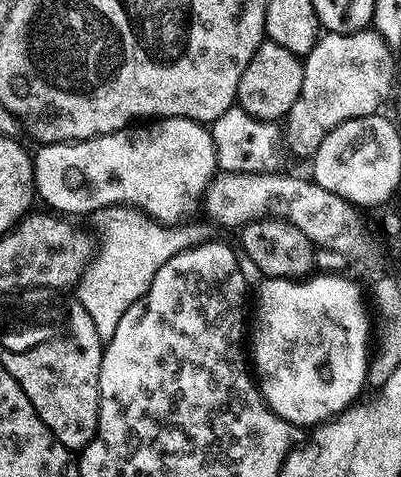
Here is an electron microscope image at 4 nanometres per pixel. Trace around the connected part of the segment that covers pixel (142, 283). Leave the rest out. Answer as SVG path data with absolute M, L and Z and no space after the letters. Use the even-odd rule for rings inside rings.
M113 203L110 209L98 208L92 214L91 220L97 228L97 245L95 241L95 252L91 260L81 270L81 276L77 278L75 284L76 304L81 305L87 315L91 315L91 323L95 323L95 331L99 331L99 339L102 343L111 339L115 331L119 328L119 319L145 292L151 287L151 279L175 255L179 255L184 249L192 249L194 245L202 244L206 240L207 234L201 225L181 225L185 223L162 223L158 218L142 211L137 207L126 207L121 203Z

